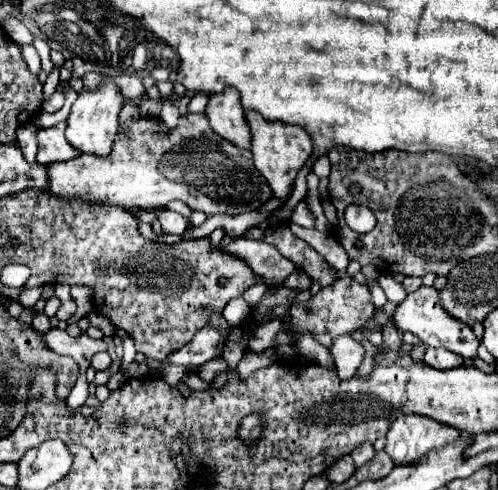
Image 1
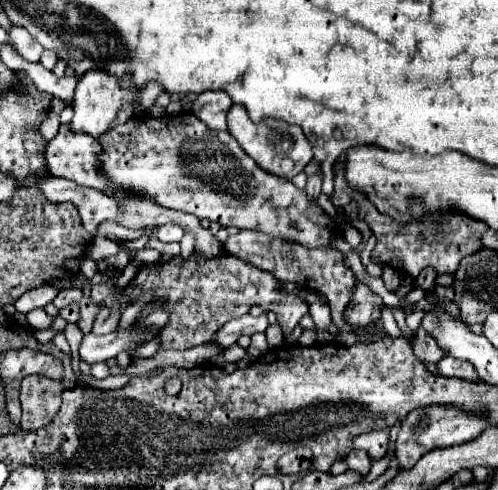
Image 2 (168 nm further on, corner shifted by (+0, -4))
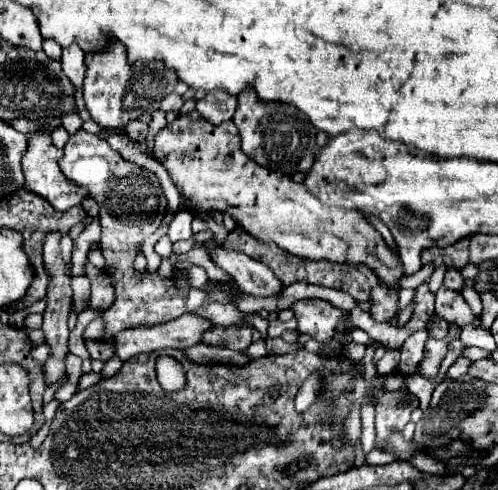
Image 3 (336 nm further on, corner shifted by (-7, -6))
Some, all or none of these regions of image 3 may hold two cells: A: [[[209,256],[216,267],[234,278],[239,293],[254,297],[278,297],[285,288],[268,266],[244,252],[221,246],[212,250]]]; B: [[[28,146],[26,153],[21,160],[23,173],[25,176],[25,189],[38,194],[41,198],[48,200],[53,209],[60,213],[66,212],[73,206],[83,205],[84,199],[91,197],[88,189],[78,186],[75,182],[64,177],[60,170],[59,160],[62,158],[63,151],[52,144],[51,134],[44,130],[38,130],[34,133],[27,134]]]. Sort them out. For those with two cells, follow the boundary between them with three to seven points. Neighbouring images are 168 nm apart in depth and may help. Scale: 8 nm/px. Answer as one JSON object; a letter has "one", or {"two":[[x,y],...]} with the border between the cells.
{"A":"one","B":"one"}

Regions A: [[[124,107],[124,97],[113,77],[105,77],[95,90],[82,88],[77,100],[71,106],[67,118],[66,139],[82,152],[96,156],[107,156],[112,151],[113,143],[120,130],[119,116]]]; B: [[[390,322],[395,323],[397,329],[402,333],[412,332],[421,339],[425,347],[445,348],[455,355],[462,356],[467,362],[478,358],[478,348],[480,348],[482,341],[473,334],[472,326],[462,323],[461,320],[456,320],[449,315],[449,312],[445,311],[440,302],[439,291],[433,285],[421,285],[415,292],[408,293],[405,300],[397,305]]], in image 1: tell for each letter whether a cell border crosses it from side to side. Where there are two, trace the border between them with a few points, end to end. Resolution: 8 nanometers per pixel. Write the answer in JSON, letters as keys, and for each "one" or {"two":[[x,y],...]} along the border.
{"A":"one","B":"one"}

